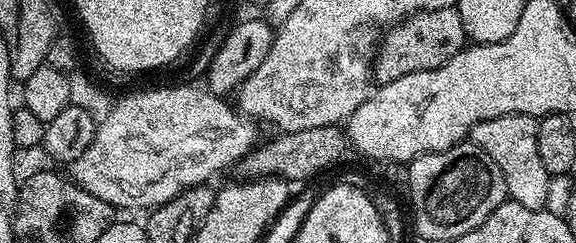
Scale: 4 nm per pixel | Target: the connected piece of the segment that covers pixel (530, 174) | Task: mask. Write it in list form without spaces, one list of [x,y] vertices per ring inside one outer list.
[[[512,114],[472,126],[468,140],[469,143],[480,146],[480,150],[484,150],[484,154],[488,154],[488,158],[492,158],[496,166],[500,166],[500,174],[504,174],[509,199],[520,202],[520,206],[545,209],[551,174],[544,170],[540,149],[536,146],[537,133],[538,120],[535,117]]]

